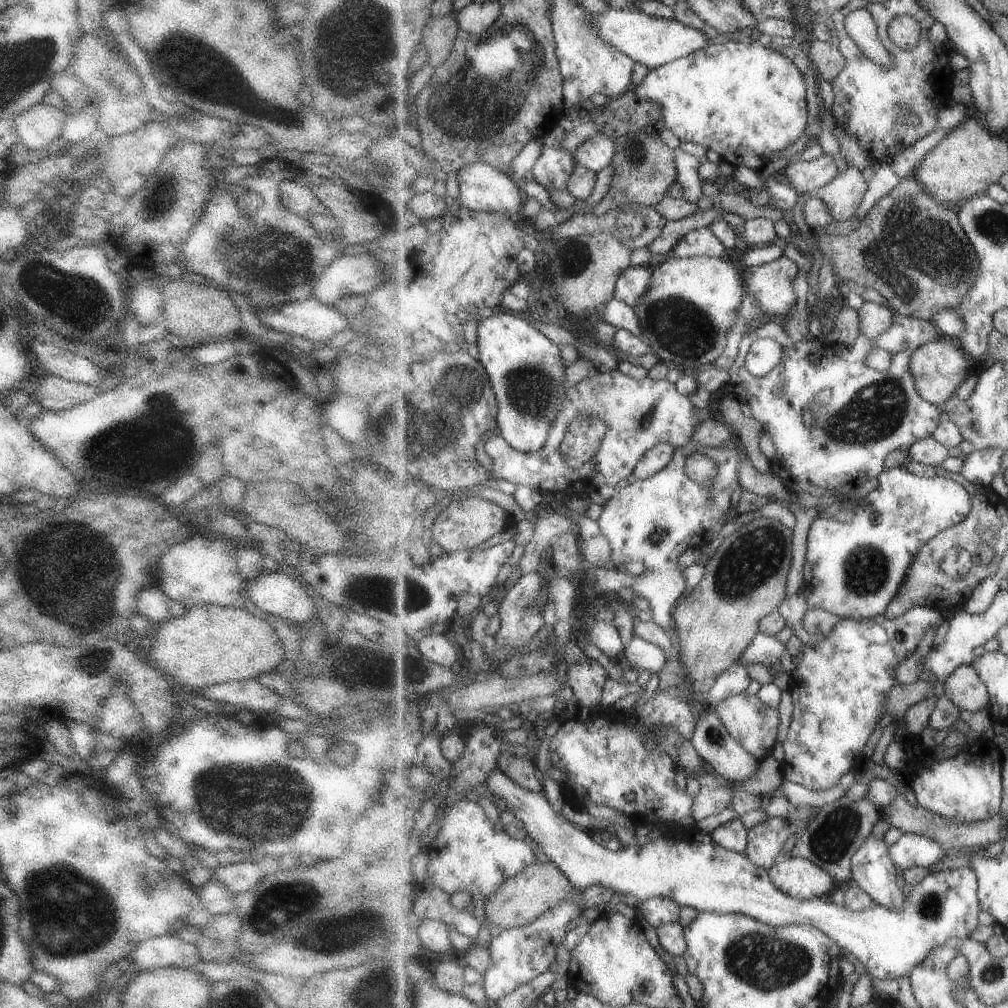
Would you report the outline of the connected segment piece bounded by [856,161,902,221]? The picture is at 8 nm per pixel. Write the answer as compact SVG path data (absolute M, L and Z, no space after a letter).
M874 162L874 168L877 169L875 176L869 183L862 204L856 214L861 221L870 213L872 206L875 206L875 203L881 200L881 197L889 194L889 191L892 191L902 179L891 170L889 162Z

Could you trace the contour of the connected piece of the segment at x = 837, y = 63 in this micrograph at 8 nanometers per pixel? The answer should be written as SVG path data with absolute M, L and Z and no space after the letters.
M810 39L806 49L812 60L812 68L817 70L830 84L847 64L845 55L839 50L839 47L833 46L829 41Z

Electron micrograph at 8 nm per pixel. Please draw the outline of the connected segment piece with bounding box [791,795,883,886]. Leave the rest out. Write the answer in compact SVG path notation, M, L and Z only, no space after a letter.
M843 795L839 800L821 807L818 815L802 832L791 856L809 859L846 886L853 881L852 858L872 835L873 828L882 818L883 810L869 797L863 796L860 800L853 801L850 797Z

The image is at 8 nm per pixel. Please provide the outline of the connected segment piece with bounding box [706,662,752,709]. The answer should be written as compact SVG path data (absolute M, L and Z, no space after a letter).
M738 662L721 674L716 684L708 692L706 700L711 708L715 709L726 698L745 693L751 685L749 670L743 663Z

